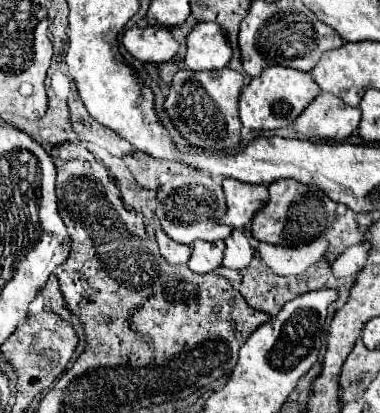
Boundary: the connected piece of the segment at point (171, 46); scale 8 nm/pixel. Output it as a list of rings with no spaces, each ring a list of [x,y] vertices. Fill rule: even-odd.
[[[160,25],[132,27],[124,33],[122,43],[126,51],[142,63],[168,63],[178,51],[178,41],[170,29]]]

